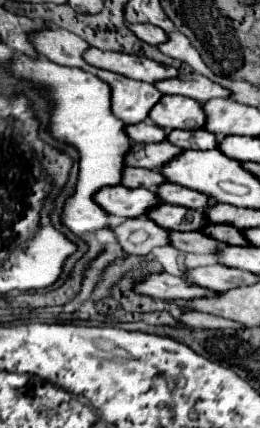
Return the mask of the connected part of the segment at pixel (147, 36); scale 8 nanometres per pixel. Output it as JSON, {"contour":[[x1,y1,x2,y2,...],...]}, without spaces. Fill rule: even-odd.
{"contour":[[132,24,132,30,134,34,142,40,142,42,148,42,152,46,160,46,168,40,168,34,162,32,162,28,158,26,150,26,150,24]]}

